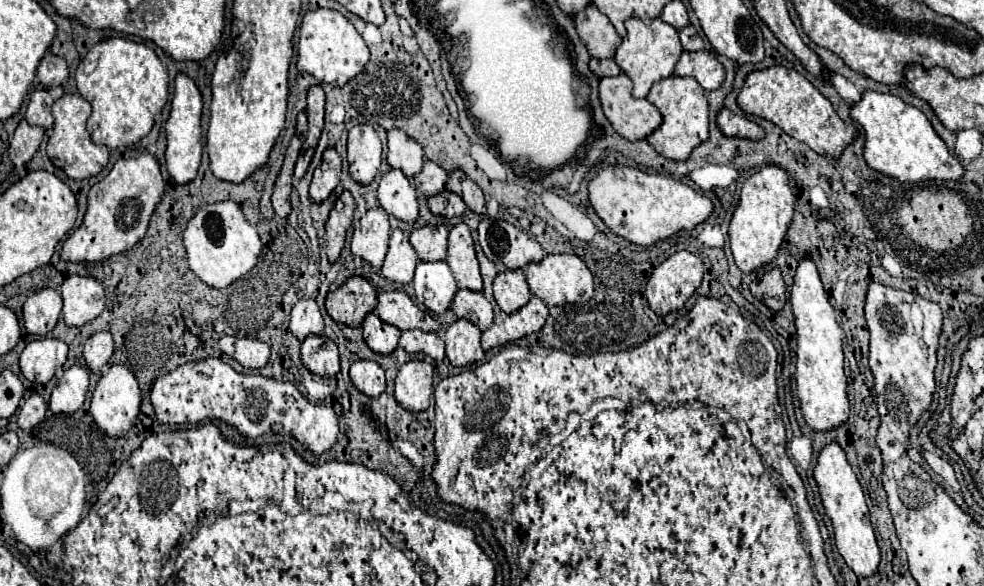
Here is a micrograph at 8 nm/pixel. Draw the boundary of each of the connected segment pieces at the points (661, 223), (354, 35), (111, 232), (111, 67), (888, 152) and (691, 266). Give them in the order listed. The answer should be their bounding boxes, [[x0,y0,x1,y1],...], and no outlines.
[[588,165,714,245],[296,9,370,87],[60,155,164,263],[76,37,168,149],[850,91,964,183],[646,251,702,315]]

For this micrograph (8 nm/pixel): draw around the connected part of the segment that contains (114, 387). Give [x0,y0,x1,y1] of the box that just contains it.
[90,365,140,437]

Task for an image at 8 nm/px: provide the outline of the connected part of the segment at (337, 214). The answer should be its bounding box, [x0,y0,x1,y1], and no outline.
[326,191,354,263]

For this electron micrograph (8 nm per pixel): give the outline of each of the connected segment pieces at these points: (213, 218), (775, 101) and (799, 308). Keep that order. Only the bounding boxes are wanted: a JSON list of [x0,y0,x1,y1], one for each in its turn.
[[184,201,262,289],[738,65,858,159],[790,257,850,431]]

